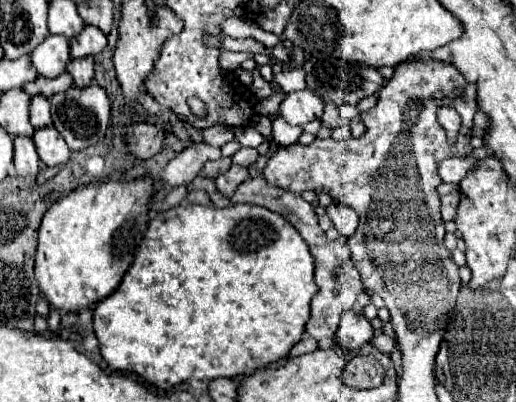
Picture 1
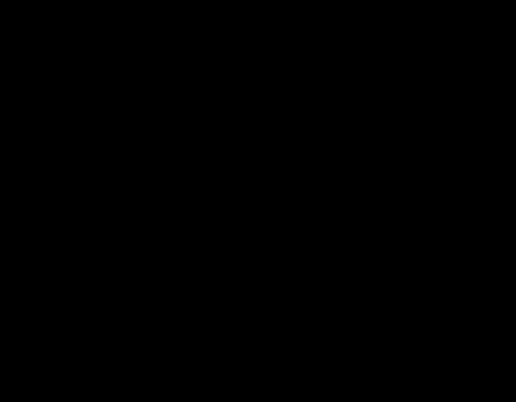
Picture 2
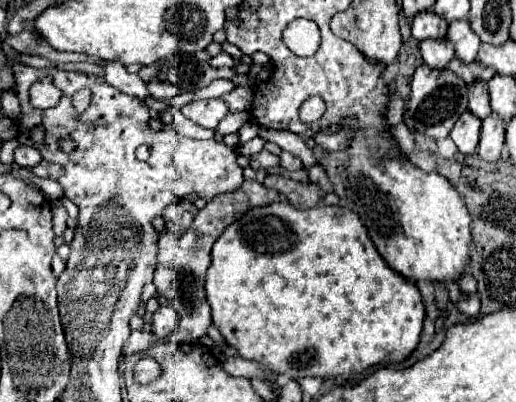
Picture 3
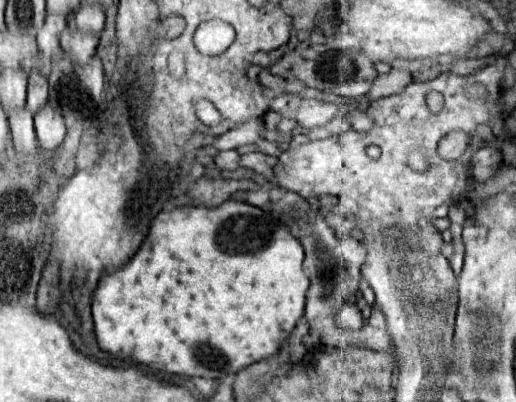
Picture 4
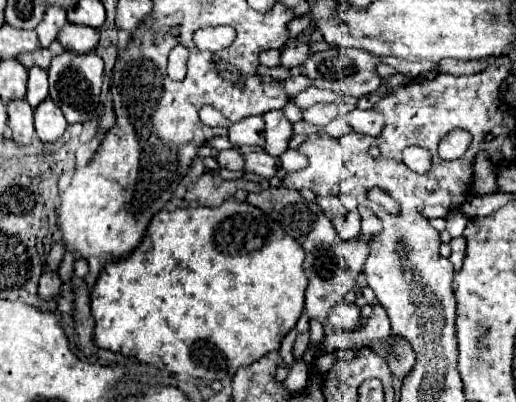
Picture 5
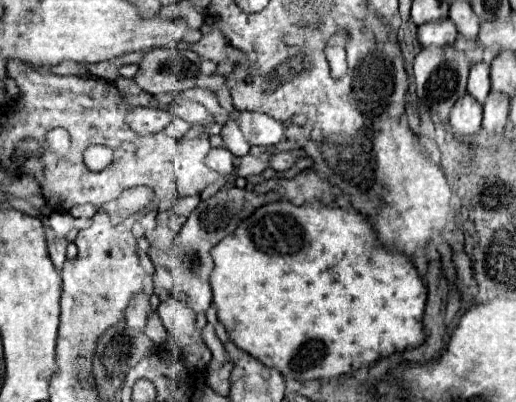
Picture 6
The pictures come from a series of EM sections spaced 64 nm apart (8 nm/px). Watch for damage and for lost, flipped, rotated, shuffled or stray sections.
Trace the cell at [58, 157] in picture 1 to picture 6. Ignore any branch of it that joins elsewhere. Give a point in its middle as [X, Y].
[466, 116]

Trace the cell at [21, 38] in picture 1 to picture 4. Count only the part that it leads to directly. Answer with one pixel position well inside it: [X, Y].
[26, 7]

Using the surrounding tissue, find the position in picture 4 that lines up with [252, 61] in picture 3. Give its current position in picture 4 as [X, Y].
[263, 61]

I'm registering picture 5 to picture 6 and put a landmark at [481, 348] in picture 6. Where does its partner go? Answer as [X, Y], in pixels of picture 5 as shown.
[34, 348]

